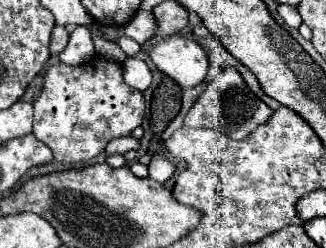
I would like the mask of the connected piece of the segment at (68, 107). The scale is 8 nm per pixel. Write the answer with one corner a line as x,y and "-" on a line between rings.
102,57
90,59
84,67
72,67
64,63
56,63
48,67
44,75
44,89
42,95
34,101
34,135
44,141
52,153
54,159
62,163
78,163
94,159
98,153
102,153
110,139
114,137
126,137
142,123
144,117
144,97
140,91
128,87
122,79
122,67
116,61
108,61

